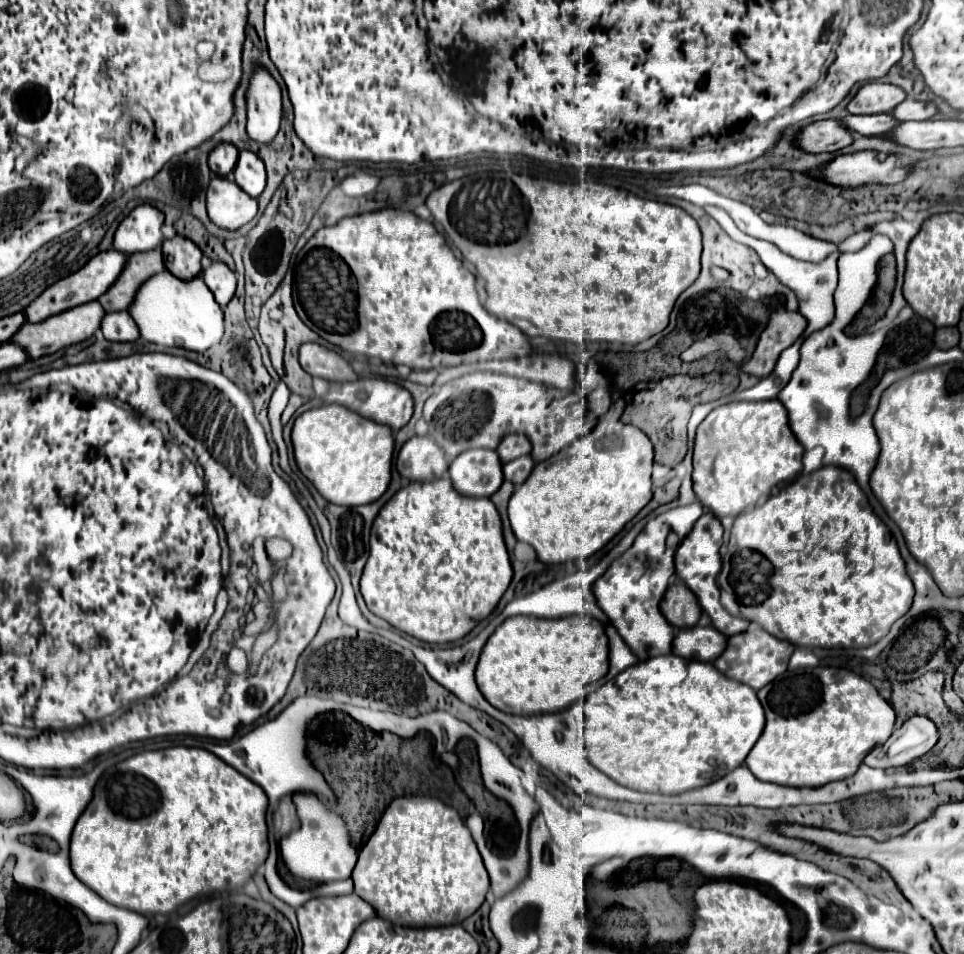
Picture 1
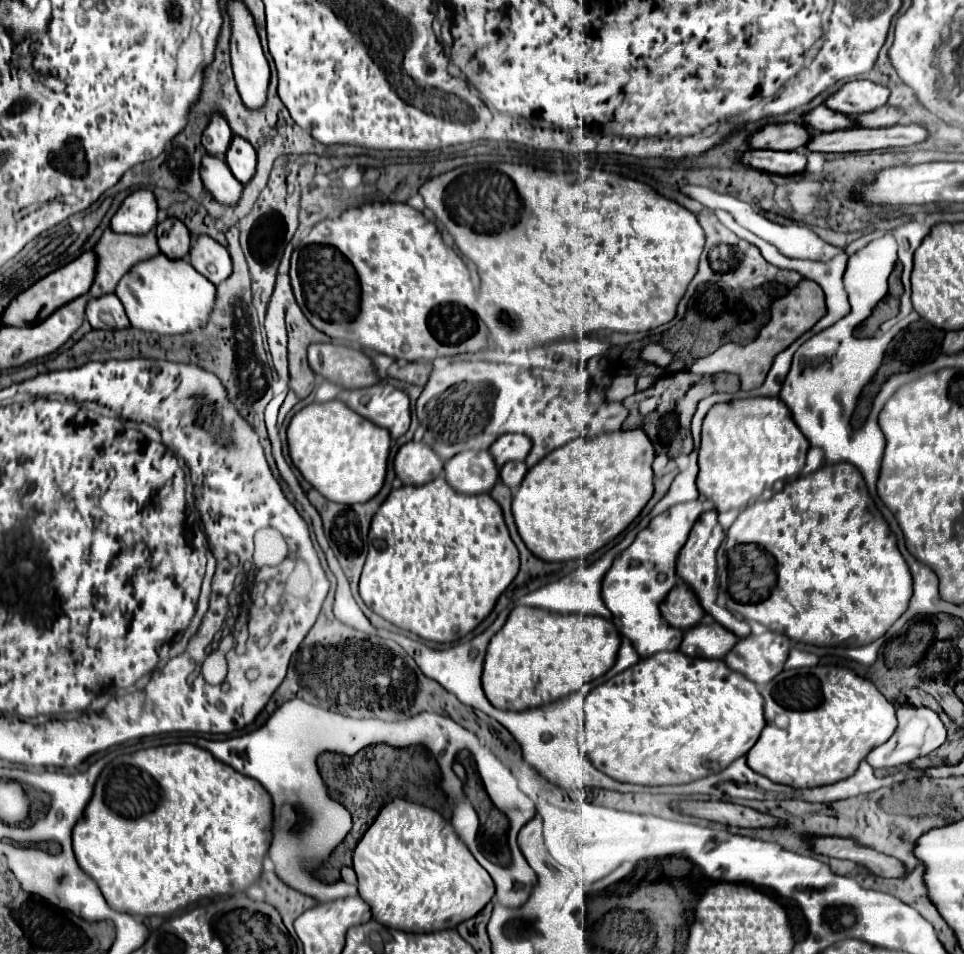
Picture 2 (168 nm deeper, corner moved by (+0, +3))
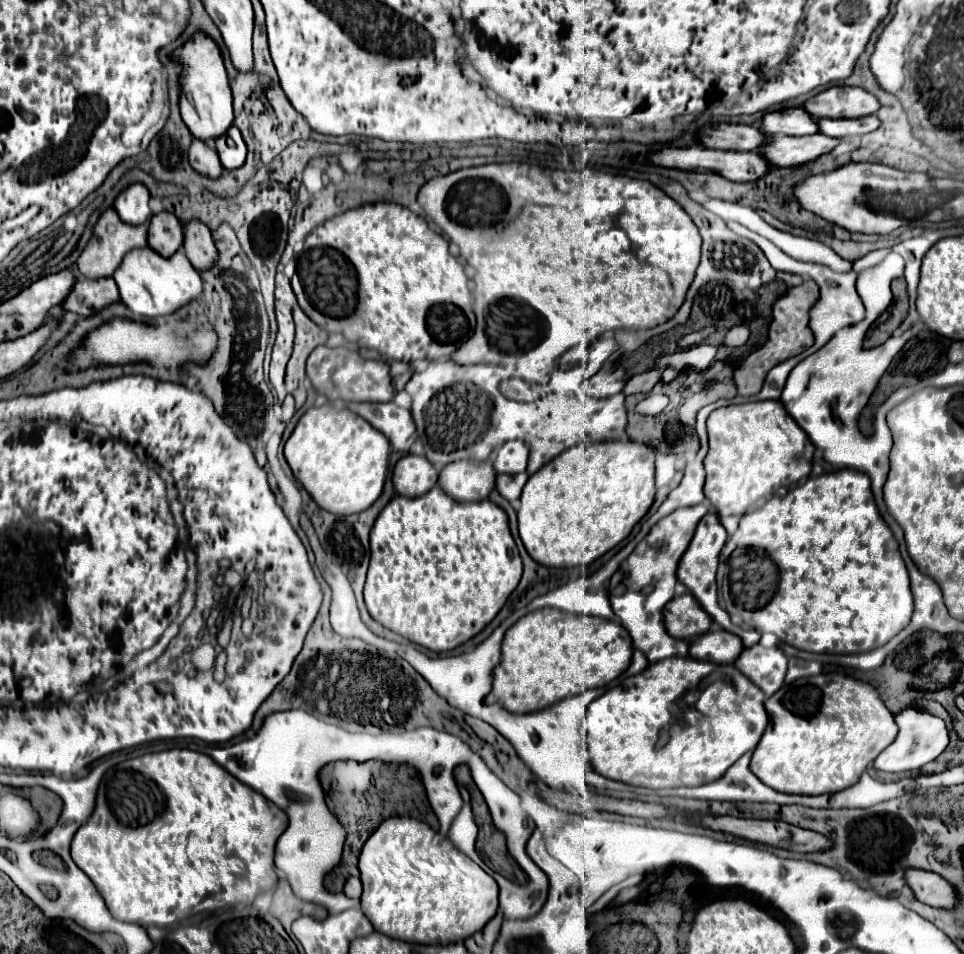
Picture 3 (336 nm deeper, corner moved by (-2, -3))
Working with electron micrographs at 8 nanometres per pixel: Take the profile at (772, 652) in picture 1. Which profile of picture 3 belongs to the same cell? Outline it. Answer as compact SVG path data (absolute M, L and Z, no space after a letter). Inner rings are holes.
M754 644L752 648L744 648L734 666L744 676L748 676L766 696L772 696L784 684L788 658L778 646L764 648Z

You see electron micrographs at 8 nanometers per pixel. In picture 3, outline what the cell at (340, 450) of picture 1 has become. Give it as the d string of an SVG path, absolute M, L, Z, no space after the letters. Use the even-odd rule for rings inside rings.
M332 404L306 410L284 446L294 478L320 508L334 514L356 514L376 502L384 488L388 454L390 442L380 430L372 428L352 410L338 410Z

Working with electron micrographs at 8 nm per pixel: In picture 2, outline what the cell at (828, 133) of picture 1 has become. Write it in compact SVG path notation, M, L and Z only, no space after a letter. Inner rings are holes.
M766 124L756 130L748 144L752 148L766 148L766 150L798 150L804 148L810 140L810 130L802 124Z

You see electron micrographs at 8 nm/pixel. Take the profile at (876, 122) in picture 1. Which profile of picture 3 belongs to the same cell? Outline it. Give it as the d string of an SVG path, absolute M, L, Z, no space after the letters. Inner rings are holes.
M784 108L778 112L768 112L762 118L760 128L764 134L786 134L786 136L808 136L818 134L818 120L804 108Z

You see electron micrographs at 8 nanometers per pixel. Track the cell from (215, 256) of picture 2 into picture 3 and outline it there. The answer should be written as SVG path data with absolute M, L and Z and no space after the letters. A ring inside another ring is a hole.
M192 220L184 234L184 250L188 260L198 272L212 270L216 266L218 250L212 240L212 232L198 220Z

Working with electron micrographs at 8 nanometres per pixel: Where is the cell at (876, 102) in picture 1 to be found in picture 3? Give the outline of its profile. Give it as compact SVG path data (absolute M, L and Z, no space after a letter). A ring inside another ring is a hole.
M832 86L810 98L804 108L816 118L862 118L876 114L880 102L874 94L858 86Z

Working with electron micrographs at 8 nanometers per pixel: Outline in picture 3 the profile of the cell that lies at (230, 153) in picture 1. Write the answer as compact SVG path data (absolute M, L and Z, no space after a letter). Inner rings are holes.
M194 34L174 54L184 64L182 96L180 96L180 112L182 112L184 124L190 128L194 138L202 142L224 136L228 128L232 126L234 116L232 116L232 94L228 86L228 76L226 76L222 54L216 42L208 38L206 34Z

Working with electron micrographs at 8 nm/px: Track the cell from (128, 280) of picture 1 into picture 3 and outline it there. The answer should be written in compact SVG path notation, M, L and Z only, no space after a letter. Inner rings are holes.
M106 210L98 224L94 226L94 236L88 242L88 246L84 248L84 252L80 254L76 266L78 272L88 278L88 280L98 280L98 278L112 278L114 272L120 268L124 256L136 248L148 248L148 224L144 226L128 226L124 222L120 222L116 210Z

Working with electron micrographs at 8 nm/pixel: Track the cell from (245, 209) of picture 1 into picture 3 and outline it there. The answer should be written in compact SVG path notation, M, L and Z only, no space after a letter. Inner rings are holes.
M194 140L190 146L190 164L198 174L208 178L220 178L224 172L216 150L200 140Z

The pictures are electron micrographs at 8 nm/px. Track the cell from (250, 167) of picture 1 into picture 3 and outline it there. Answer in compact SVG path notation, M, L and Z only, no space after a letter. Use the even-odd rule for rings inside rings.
M232 126L232 130L228 130L228 134L224 134L224 138L216 140L216 148L218 148L220 162L226 170L236 170L236 168L244 166L248 150L246 150L242 134L240 134L240 130L236 130L236 126Z

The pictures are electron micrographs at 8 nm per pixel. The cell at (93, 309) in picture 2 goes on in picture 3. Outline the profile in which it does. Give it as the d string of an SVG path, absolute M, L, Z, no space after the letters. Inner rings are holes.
M78 276L76 286L72 294L64 300L62 308L88 318L88 316L94 316L98 310L116 302L120 302L120 294L112 278L108 280L102 278L100 282L88 282L86 278Z

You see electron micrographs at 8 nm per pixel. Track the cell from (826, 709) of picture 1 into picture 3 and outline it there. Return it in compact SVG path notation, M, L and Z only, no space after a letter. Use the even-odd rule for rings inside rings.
M818 674L818 676L808 676L808 678L798 678L792 684L784 684L776 694L772 694L770 698L766 698L766 712L768 712L768 730L764 732L764 738L758 742L754 754L752 754L752 762L750 762L750 770L768 786L772 786L774 790L780 792L788 792L788 794L826 794L826 792L838 792L844 790L852 784L858 782L860 774L866 770L866 766L886 748L890 746L890 742L896 738L898 734L898 726L894 722L892 712L884 706L884 702L878 696L878 690L866 682L848 678L848 676L840 676L840 674Z

